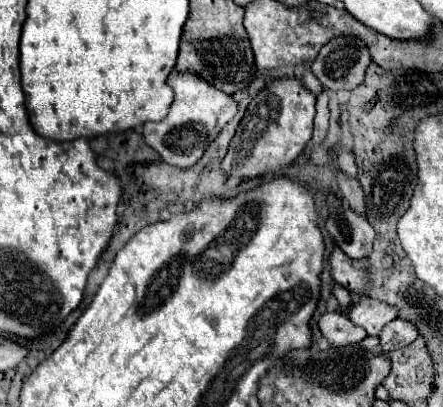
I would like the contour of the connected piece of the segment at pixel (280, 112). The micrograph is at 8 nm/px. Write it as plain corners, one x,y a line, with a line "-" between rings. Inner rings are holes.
280,77
268,81
266,87
248,105
236,135
230,141
228,155
222,161
224,173
248,179
264,173
278,173
282,167
290,165
312,137
312,119
316,113
314,103
316,97
304,87
302,79

